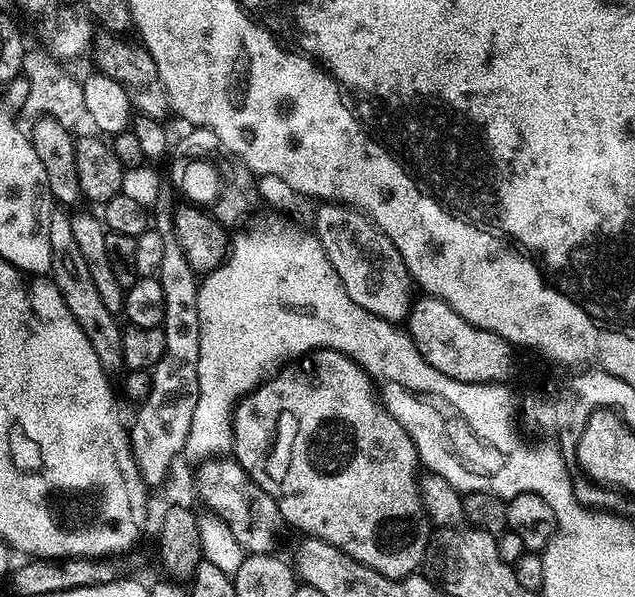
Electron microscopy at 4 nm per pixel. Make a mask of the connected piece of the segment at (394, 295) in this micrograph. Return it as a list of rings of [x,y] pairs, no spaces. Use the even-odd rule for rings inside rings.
[[[322,202],[317,211],[317,240],[323,245],[335,273],[347,289],[347,297],[355,305],[363,305],[367,313],[401,325],[408,320],[415,298],[415,284],[409,276],[407,265],[395,245],[381,232],[372,219],[360,211],[340,203]],[[414,291],[414,292],[413,292]]]

